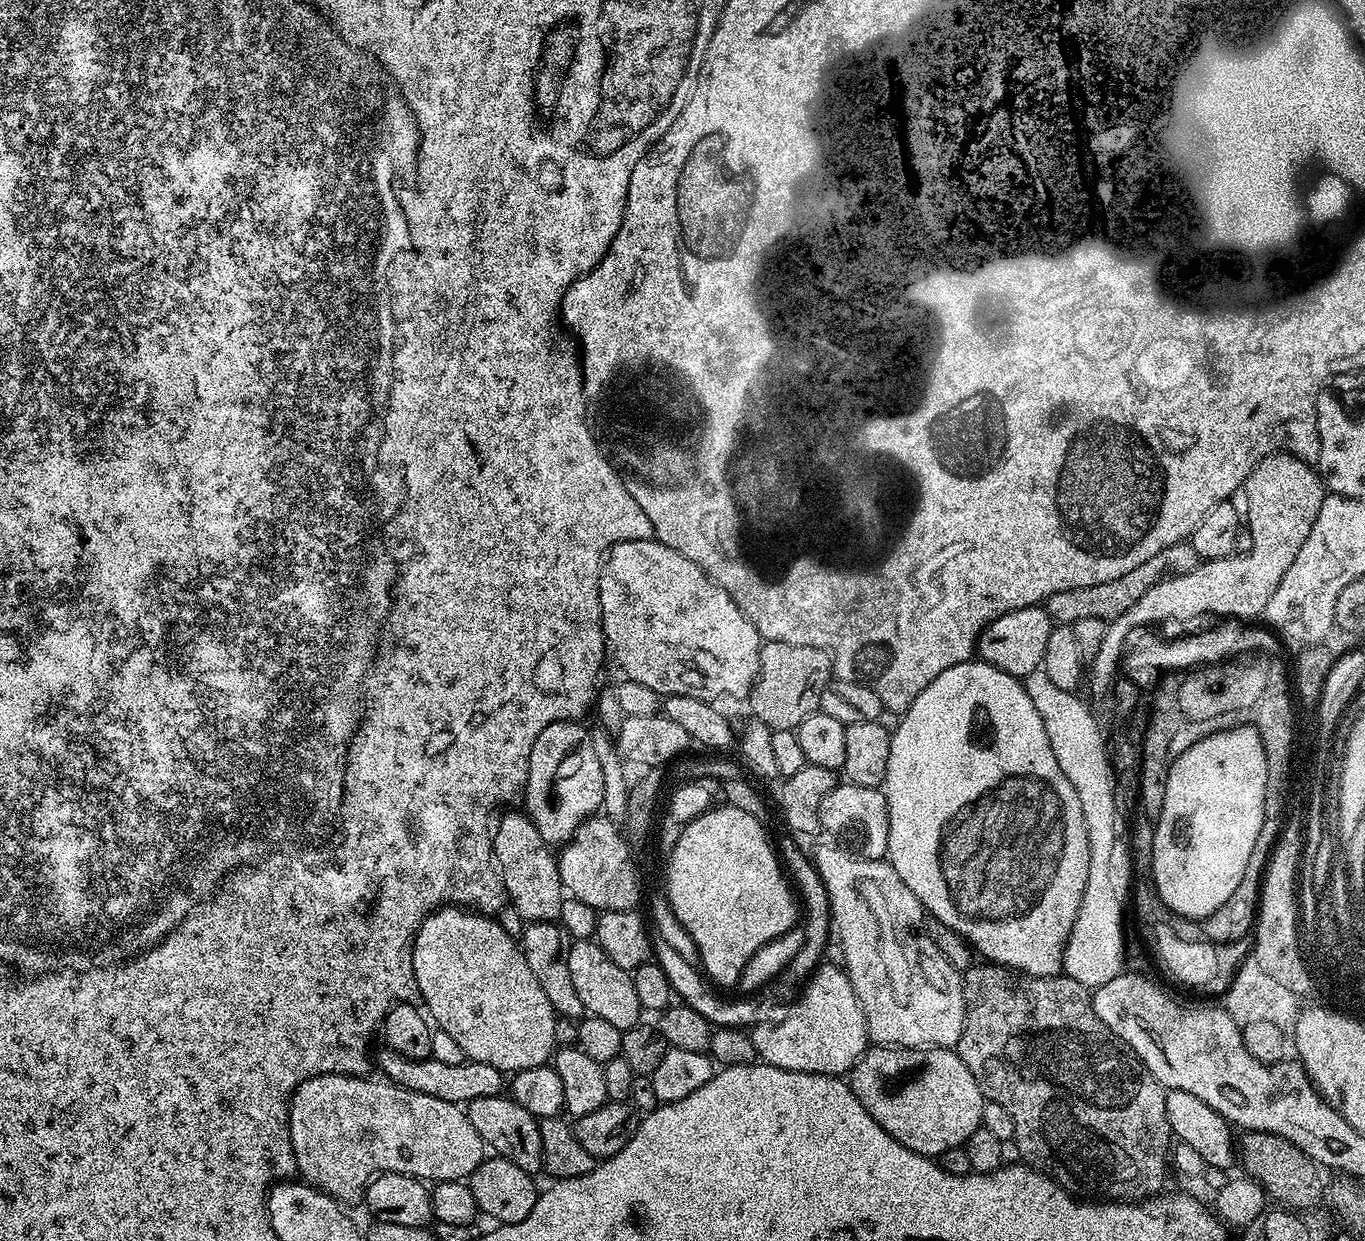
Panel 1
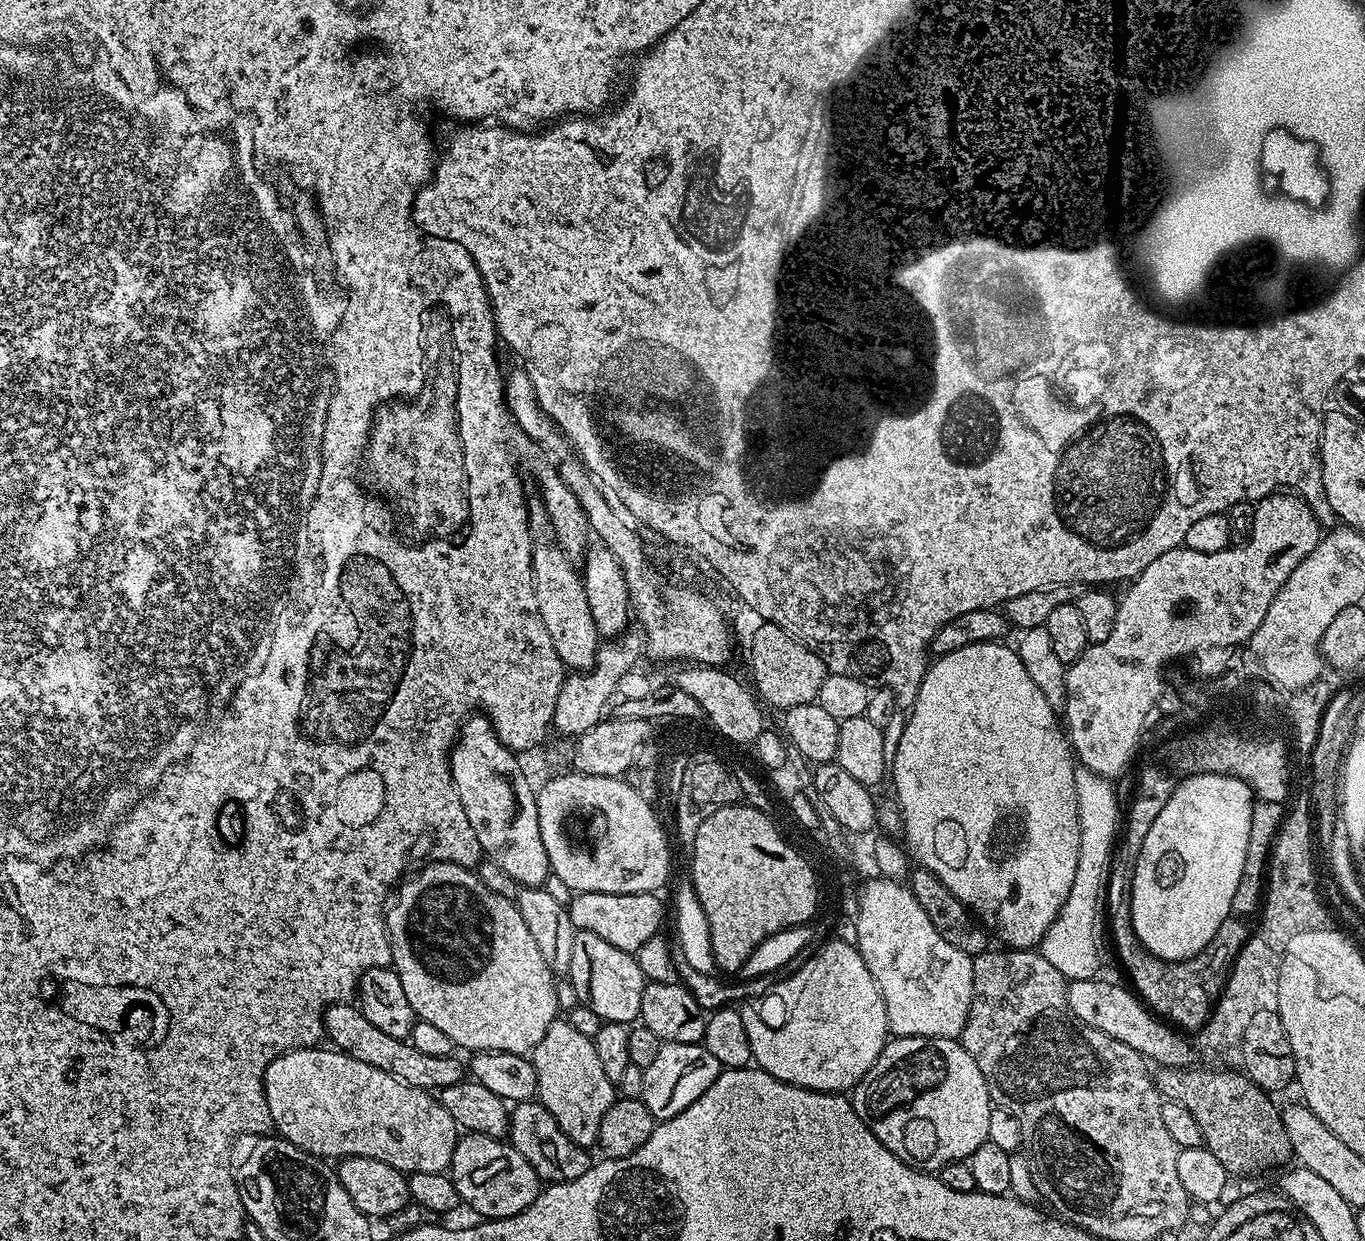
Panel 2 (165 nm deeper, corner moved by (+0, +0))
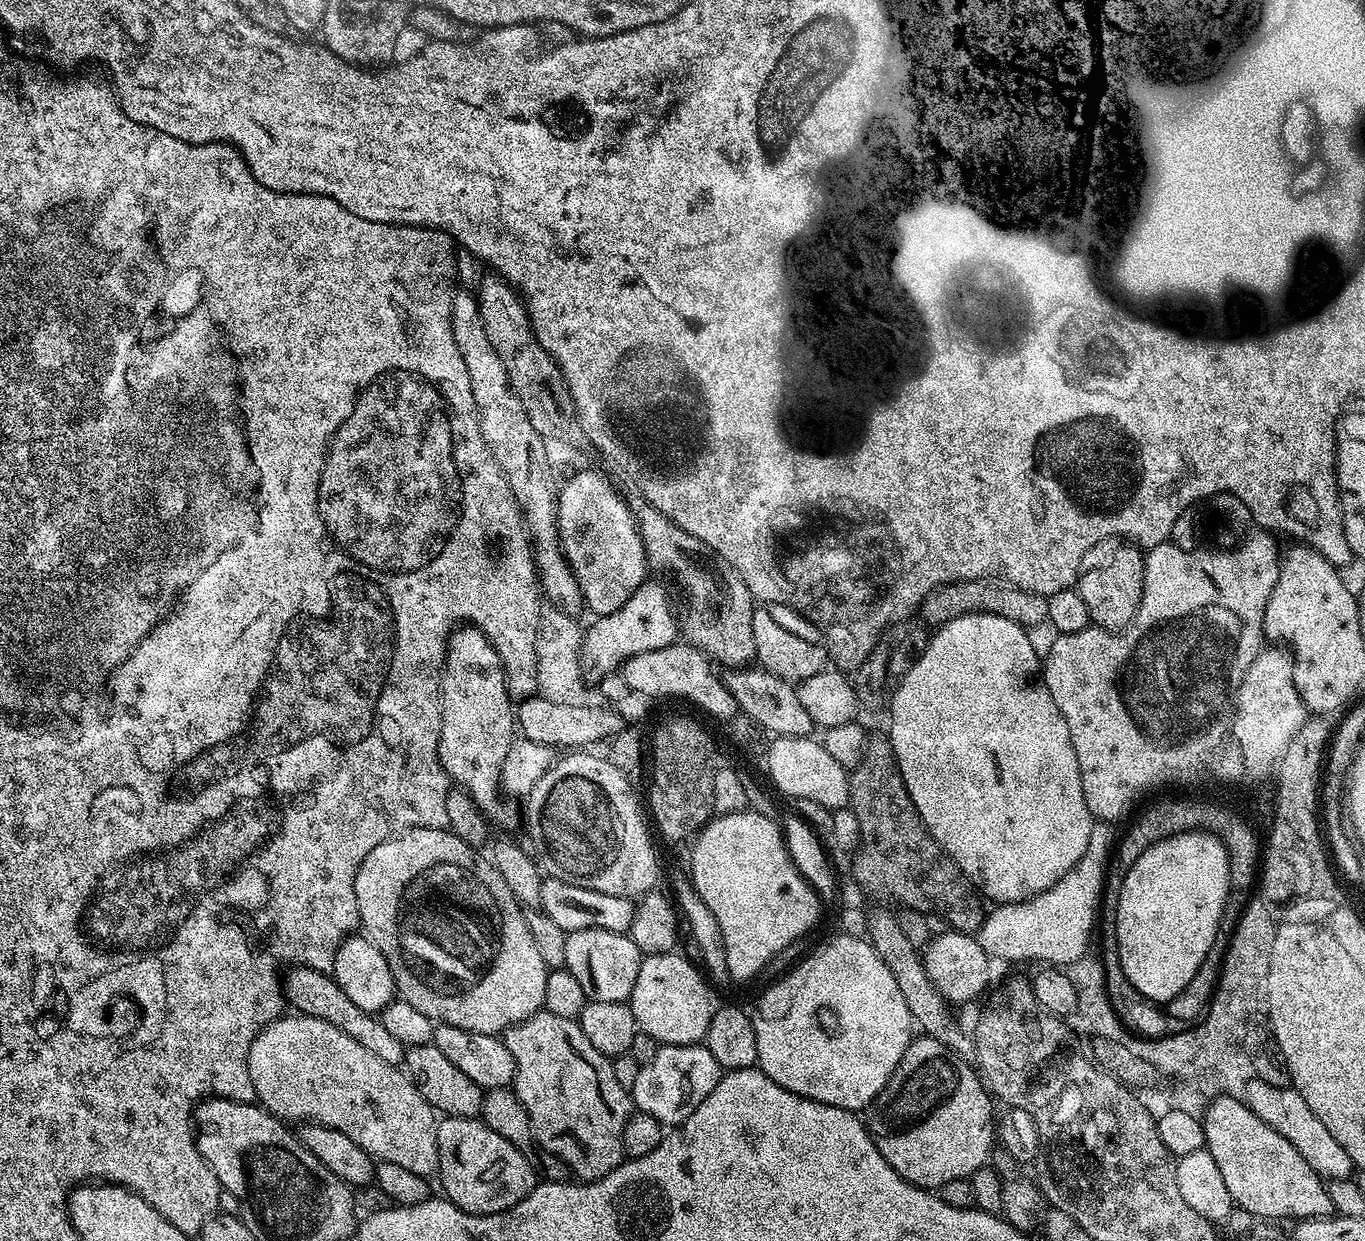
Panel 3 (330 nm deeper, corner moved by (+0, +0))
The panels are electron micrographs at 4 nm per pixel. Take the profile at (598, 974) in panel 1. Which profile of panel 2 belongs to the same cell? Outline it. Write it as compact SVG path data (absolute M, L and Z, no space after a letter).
M577 931L566 976L577 990L579 1003L594 1010L602 1022L631 1025L640 1020L646 981L642 970L638 970L633 953L618 950L618 946L610 946L610 942L598 938L598 934Z

